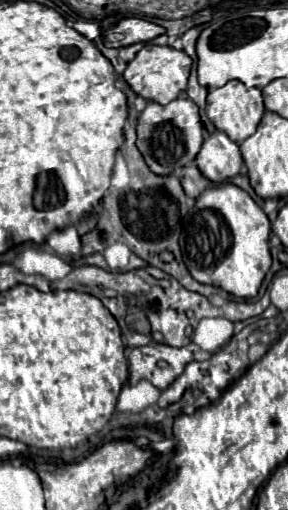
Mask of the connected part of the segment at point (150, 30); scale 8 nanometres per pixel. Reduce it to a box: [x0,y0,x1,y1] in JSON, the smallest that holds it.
[103,18,167,48]

